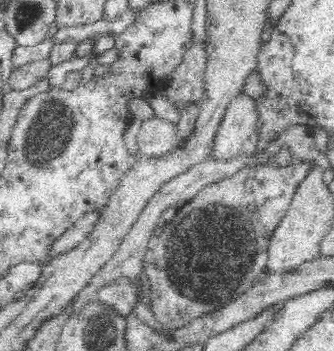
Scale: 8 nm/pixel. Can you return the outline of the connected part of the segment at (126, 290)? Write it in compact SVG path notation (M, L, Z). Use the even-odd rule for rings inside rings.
M121 278L95 291L94 301L124 317L134 309L137 289L128 282L128 279Z

